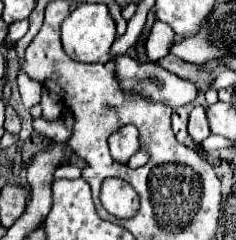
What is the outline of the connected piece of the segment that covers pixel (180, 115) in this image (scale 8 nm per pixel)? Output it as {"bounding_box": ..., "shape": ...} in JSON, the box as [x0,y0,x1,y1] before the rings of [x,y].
{"bounding_box":[173,106,201,151],"shape":[[[187,106],[180,107],[179,109],[173,109],[173,131],[177,135],[177,141],[183,143],[185,147],[189,149],[195,149],[199,151],[201,147],[193,143],[193,139],[189,139],[189,133],[187,133],[187,121],[189,117],[189,108]]]}

